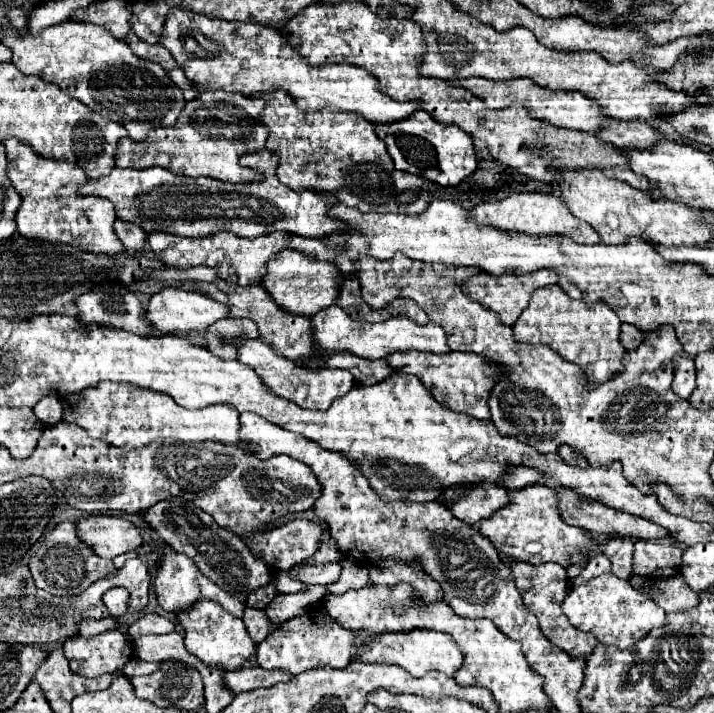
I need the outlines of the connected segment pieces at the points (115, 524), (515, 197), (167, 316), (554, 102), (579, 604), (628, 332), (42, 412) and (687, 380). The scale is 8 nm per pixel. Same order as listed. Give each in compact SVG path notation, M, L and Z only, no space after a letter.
M89 515L77 519L75 529L77 537L91 547L95 555L105 559L133 551L143 543L139 529L123 517Z
M511 193L503 201L495 203L481 203L473 209L467 211L467 217L473 219L477 225L489 225L495 229L501 229L509 235L513 233L523 233L523 235L533 235L533 237L571 237L577 243L601 243L599 233L585 221L573 217L567 209L567 205L553 193Z
M169 287L149 299L145 317L153 325L153 329L161 333L177 333L177 331L193 333L193 331L203 331L209 325L213 325L217 319L227 317L227 305L221 305L213 301L211 297L205 297L203 293L197 293L197 291L183 291L177 287Z
M457 79L449 81L457 87L463 87L471 91L475 97L483 99L487 109L505 109L509 103L517 101L529 111L529 117L547 121L555 127L565 127L565 129L577 129L577 131L587 131L587 133L597 133L597 129L603 127L607 117L603 117L595 105L593 99L587 99L585 95L577 91L549 91L541 89L539 85L533 85L533 81L527 79L513 79L513 81L485 81L485 79Z
M611 572L591 579L585 585L573 587L563 601L563 613L577 629L589 631L599 639L599 643L615 645L619 649L635 645L653 627L661 627L667 623L665 611L657 603L653 603L653 599L647 599L647 595L637 593L629 585L629 581L618 578Z
M621 325L621 345L625 347L625 351L633 351L641 345L643 341L643 333L633 329L633 325Z
M43 397L39 403L37 403L37 417L47 423L47 425L55 425L61 421L61 403L57 397Z
M685 359L679 363L675 379L673 379L673 387L671 387L681 399L689 399L689 395L695 389L695 365L693 361Z

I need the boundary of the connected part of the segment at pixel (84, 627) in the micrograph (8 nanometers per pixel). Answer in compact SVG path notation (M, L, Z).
M107 617L101 621L81 621L81 625L77 625L77 627L79 627L81 637L93 637L93 635L99 635L103 631L115 629L115 619Z

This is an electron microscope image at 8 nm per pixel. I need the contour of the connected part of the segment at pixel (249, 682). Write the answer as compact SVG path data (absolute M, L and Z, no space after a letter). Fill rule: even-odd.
M245 667L237 671L225 673L225 685L233 693L243 693L243 691L253 691L253 689L267 689L279 681L289 681L291 675L283 669L261 669L261 667Z

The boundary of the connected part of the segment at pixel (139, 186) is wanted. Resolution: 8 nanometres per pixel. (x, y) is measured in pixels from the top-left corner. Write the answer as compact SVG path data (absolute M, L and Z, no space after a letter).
M269 149L249 153L241 157L241 165L263 173L263 181L257 183L225 183L209 177L191 179L171 173L161 167L149 169L119 169L115 167L107 177L87 181L79 191L81 195L97 195L109 199L115 205L117 217L135 225L141 225L147 233L173 233L183 237L207 237L217 231L231 231L237 237L259 237L275 231L285 231L299 237L323 239L327 233L343 229L343 223L327 217L327 209L335 203L329 193L293 191L277 179L277 155Z

